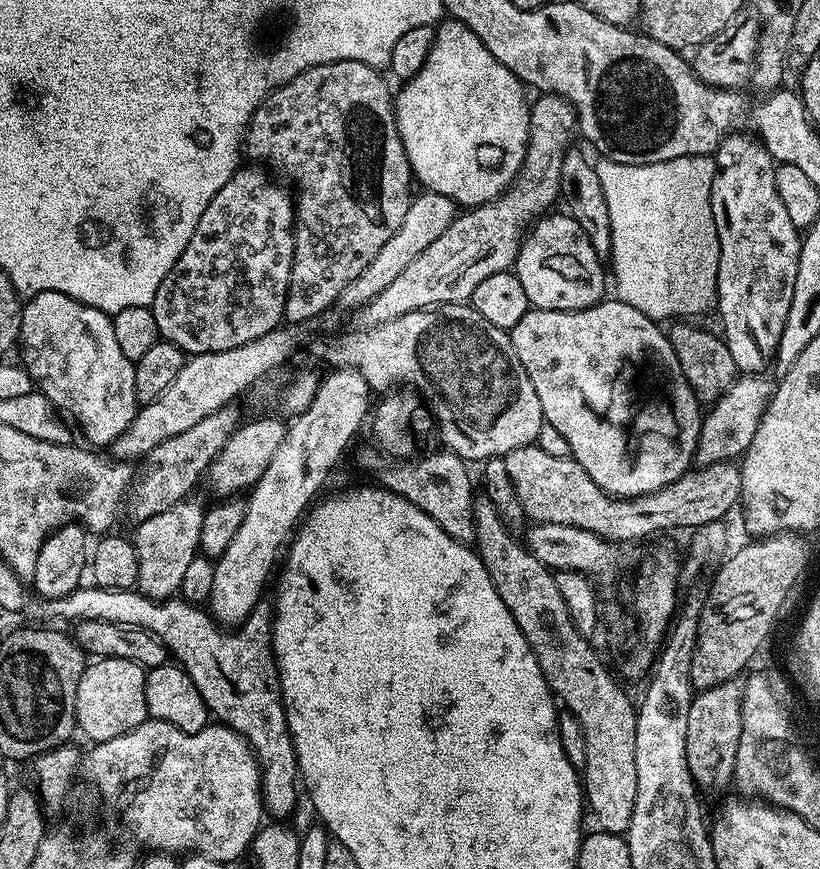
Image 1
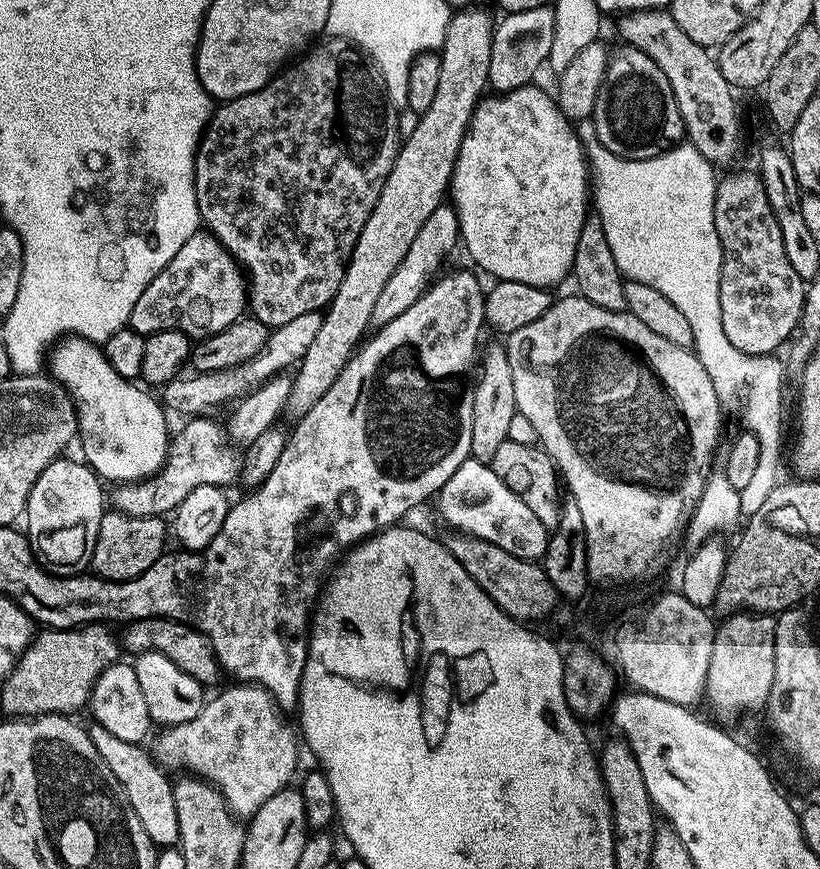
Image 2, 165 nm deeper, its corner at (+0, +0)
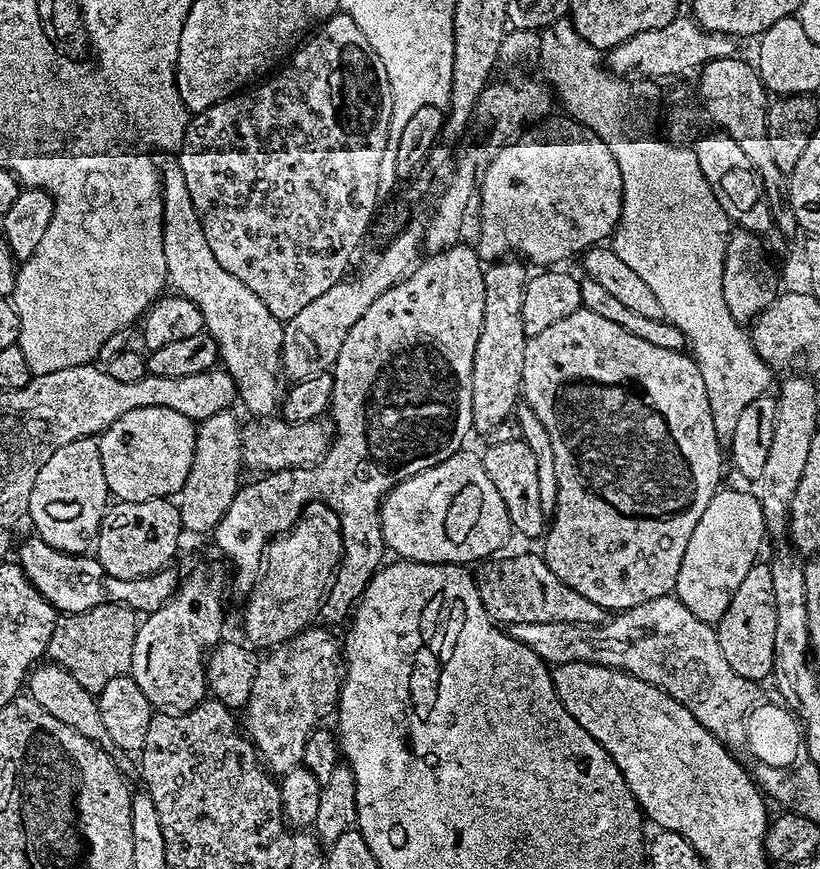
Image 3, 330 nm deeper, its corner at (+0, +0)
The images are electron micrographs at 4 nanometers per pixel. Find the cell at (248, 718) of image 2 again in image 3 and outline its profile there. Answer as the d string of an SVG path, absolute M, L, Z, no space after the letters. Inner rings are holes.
M316 632L309 640L298 635L269 651L260 661L248 707L242 712L242 728L269 773L284 777L301 767L306 744L321 723L320 716L335 713L342 683L342 644L339 639Z

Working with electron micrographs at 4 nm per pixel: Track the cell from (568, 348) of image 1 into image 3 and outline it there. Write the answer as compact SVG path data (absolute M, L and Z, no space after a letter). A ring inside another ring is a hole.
M584 307L574 314L561 318L542 330L542 334L528 337L526 350L522 358L522 400L538 414L542 426L546 426L546 434L550 434L550 443L554 445L554 470L558 474L558 498L556 510L551 513L550 523L543 537L542 555L545 562L570 586L570 590L578 590L582 598L590 598L590 602L598 602L606 610L613 613L626 608L642 606L642 602L650 602L659 596L669 595L675 589L678 570L682 566L682 554L686 554L686 545L690 543L690 534L694 534L694 526L698 526L698 518L710 506L710 498L721 487L720 471L726 468L726 456L720 453L722 437L714 426L714 418L710 410L710 402L706 394L706 382L702 382L700 367L695 359L683 351L666 350L662 346L654 346L630 334L618 326L618 322L609 322Z

